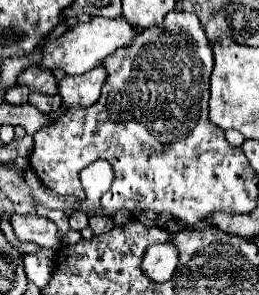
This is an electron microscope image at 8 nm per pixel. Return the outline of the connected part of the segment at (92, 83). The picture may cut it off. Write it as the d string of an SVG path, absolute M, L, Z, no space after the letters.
M95 66L93 70L81 76L65 76L57 84L59 96L63 98L63 108L93 106L99 100L105 78L107 78L107 72L103 66Z

